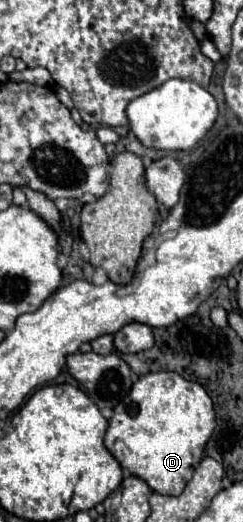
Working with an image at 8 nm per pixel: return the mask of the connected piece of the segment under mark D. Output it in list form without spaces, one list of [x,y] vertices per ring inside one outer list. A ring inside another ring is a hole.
[[[156,371],[140,375],[126,399],[114,407],[114,417],[110,419],[104,445],[124,469],[146,481],[152,491],[160,495],[180,495],[186,483],[192,479],[192,473],[204,455],[206,441],[210,439],[214,427],[216,413],[212,407],[212,399],[200,383],[186,381],[172,371]]]

